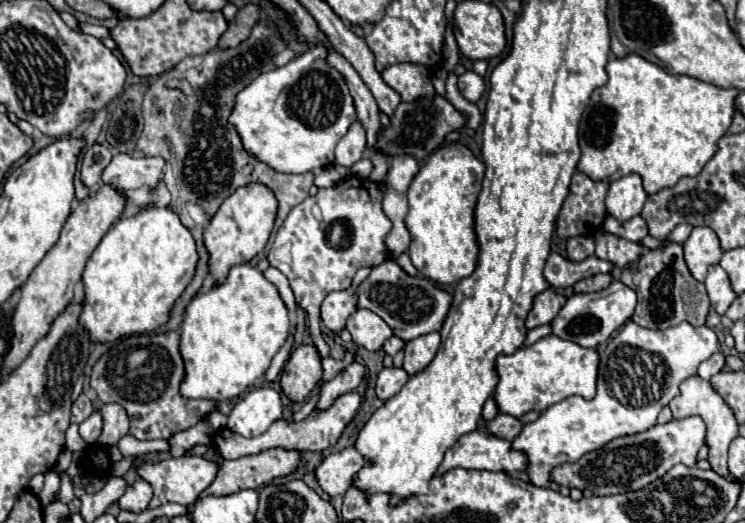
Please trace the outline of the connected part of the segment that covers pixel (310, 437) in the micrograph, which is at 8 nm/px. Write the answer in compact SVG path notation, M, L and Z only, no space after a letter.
M348 392L344 396L340 396L328 410L324 412L312 412L306 420L302 422L286 422L286 420L276 420L276 424L272 424L264 434L254 436L254 438L244 438L228 428L224 428L224 456L234 456L234 458L242 458L242 456L250 456L250 454L258 454L270 448L284 448L284 450L300 450L300 452L322 452L330 446L334 446L338 442L338 438L342 436L344 428L348 426L348 422L354 418L356 410L360 408L360 396L356 392Z

